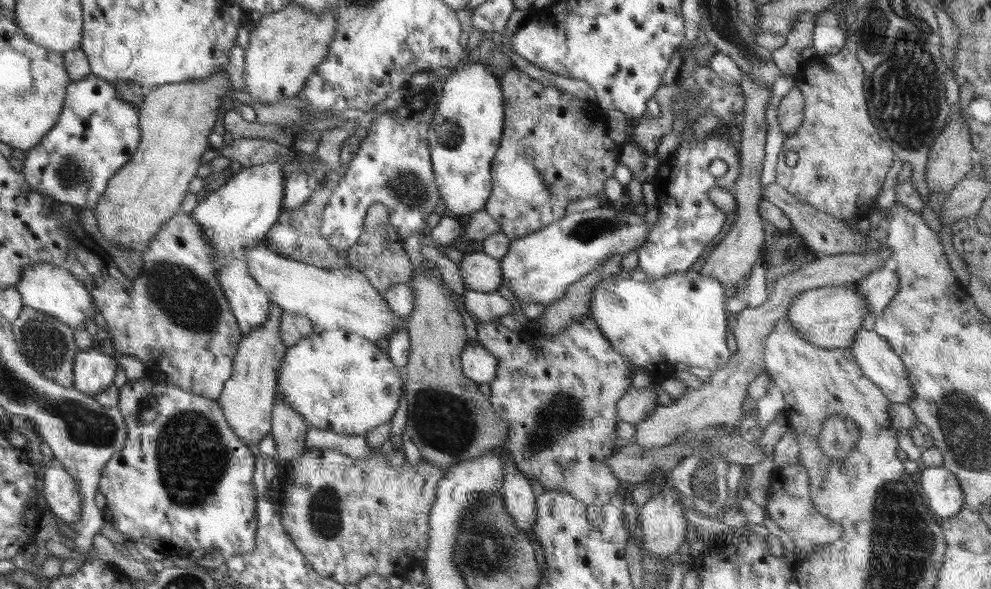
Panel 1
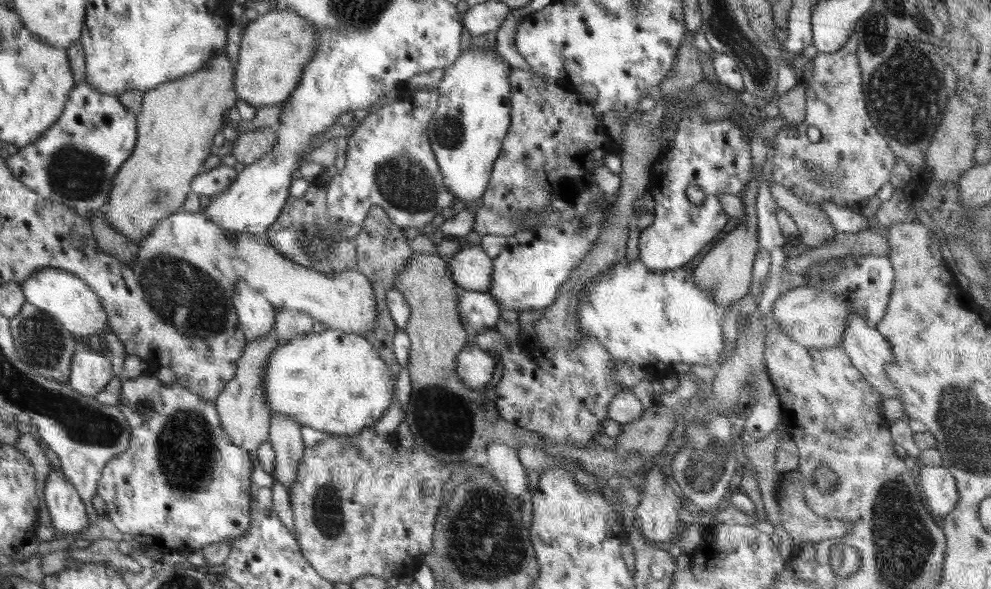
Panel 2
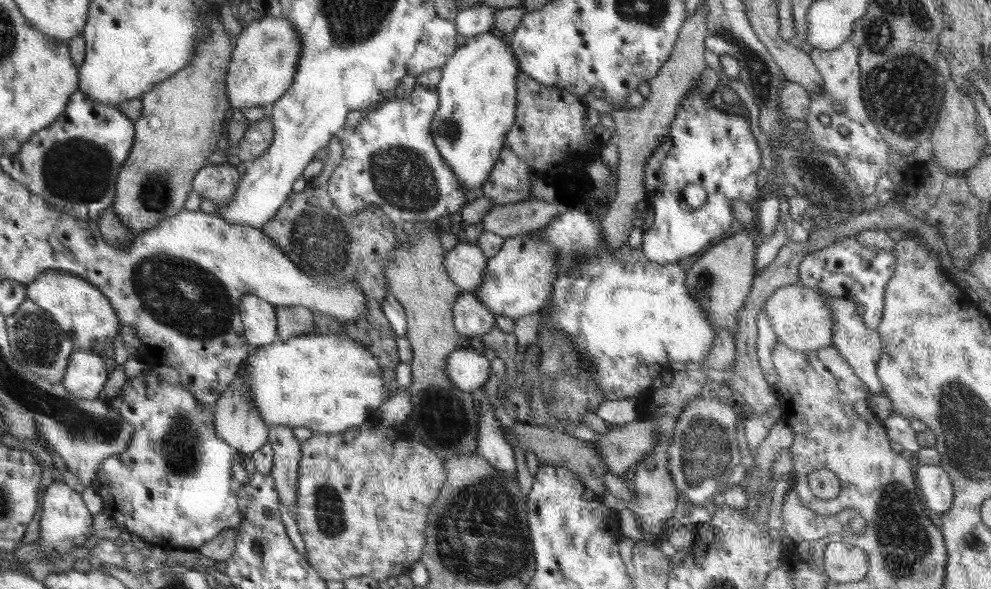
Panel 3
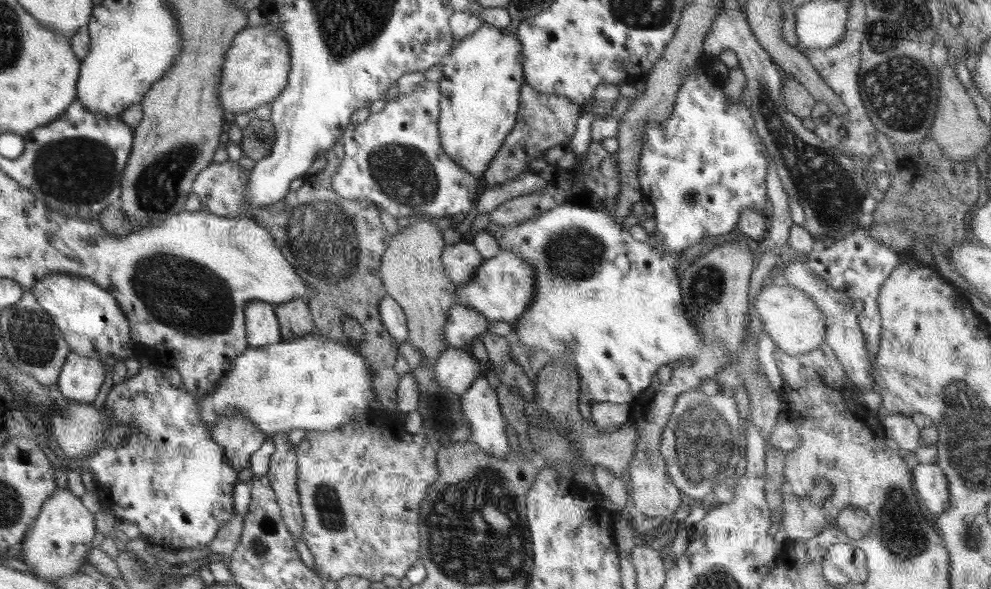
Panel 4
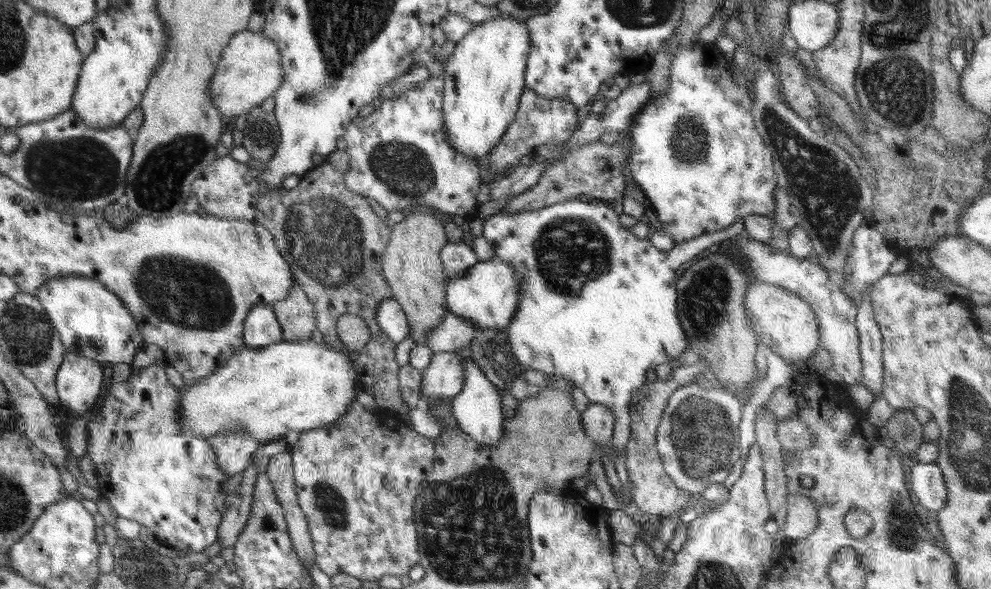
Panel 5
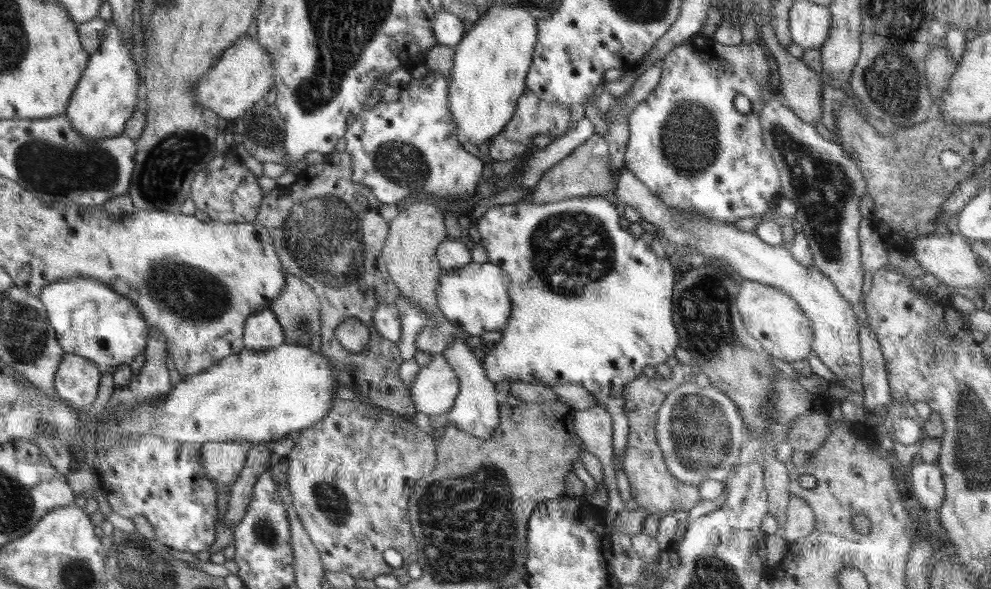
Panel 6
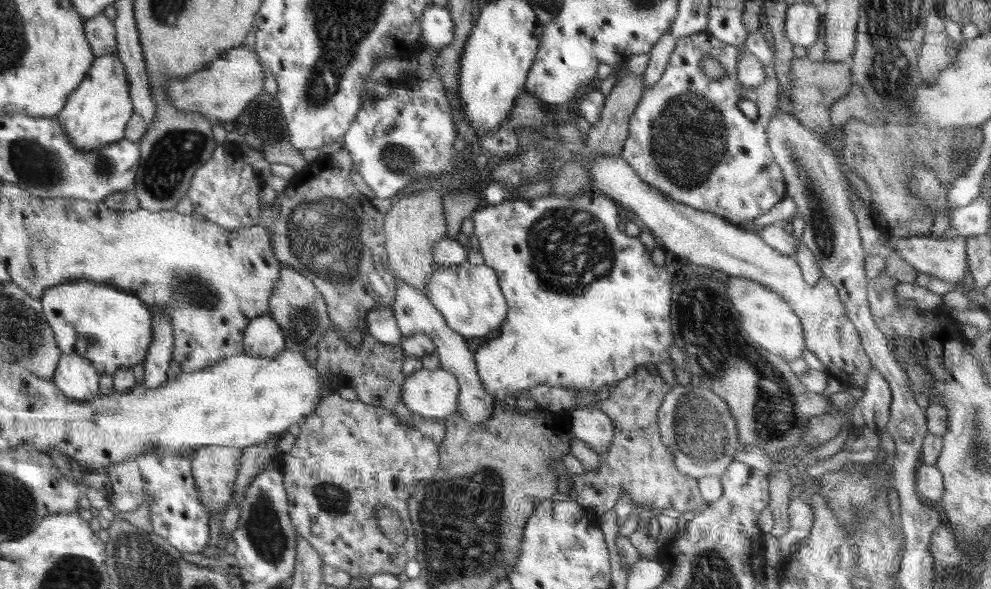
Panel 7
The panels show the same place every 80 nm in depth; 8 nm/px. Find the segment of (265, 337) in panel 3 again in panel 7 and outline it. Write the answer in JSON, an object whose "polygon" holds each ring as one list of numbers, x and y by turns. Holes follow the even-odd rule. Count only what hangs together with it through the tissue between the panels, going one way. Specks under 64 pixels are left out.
{"polygon":[[270,313,260,315,248,323,244,332,243,350,256,358,274,358,285,350,284,334]]}

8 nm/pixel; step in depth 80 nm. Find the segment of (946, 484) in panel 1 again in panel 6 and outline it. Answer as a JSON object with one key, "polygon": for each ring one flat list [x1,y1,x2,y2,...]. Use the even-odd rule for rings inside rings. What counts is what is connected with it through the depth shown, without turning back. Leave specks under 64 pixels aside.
{"polygon":[[917,461,908,471,910,492,924,508,939,509,945,496,945,482,936,462]]}

